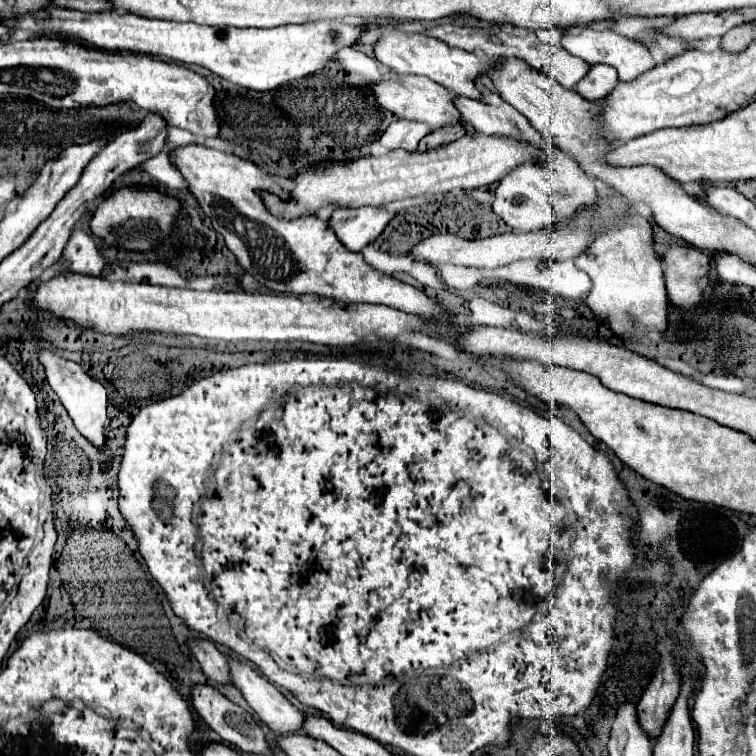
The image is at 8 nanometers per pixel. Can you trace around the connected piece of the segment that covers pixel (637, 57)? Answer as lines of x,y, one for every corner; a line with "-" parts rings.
571,26
571,28
565,30
561,44
567,52
583,58
589,64
609,64
609,66
613,66
619,72
619,80
635,80
643,72
657,66
651,52
641,42
625,38
625,36
621,36
613,30
593,30
593,28

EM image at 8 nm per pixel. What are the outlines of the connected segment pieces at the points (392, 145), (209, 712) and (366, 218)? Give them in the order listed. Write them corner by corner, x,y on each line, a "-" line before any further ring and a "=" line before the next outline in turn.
397,120
393,122
381,136
379,136
379,144
385,146
387,150
417,150
419,140
429,134
431,128
427,124
421,122
409,122
409,120
=
193,684
191,692
189,692
189,700
191,700
191,706
197,710
197,714
203,718
203,722
209,724
223,738
223,742
233,744
243,752
269,754
269,746
265,742
265,734
263,734
259,722
251,714
247,714
243,708
229,702
217,688
213,688
209,684
=
363,206
335,210
327,220
327,226
337,234
341,244
351,252
361,252
371,244
393,218
391,212

